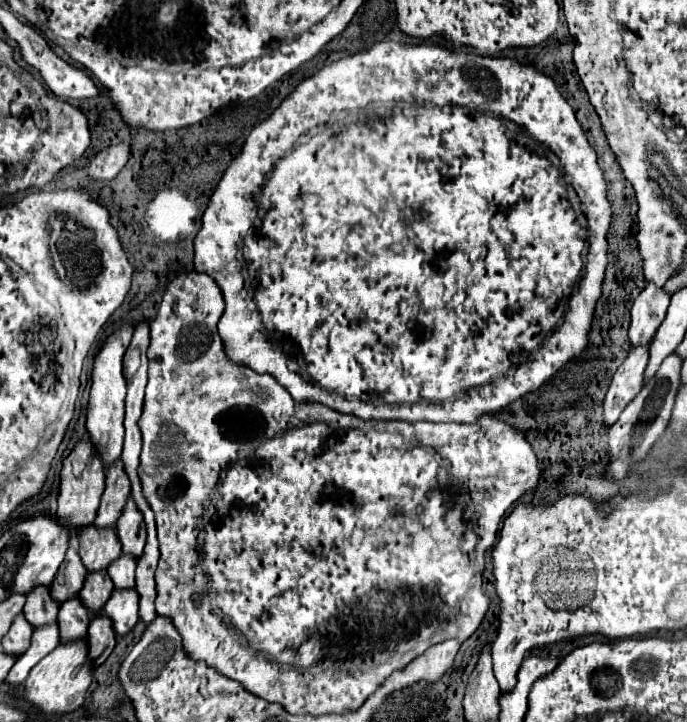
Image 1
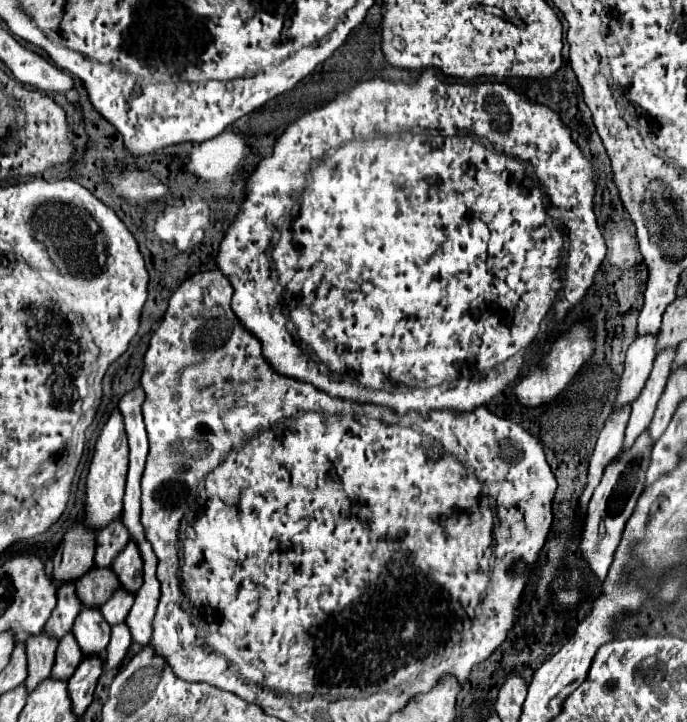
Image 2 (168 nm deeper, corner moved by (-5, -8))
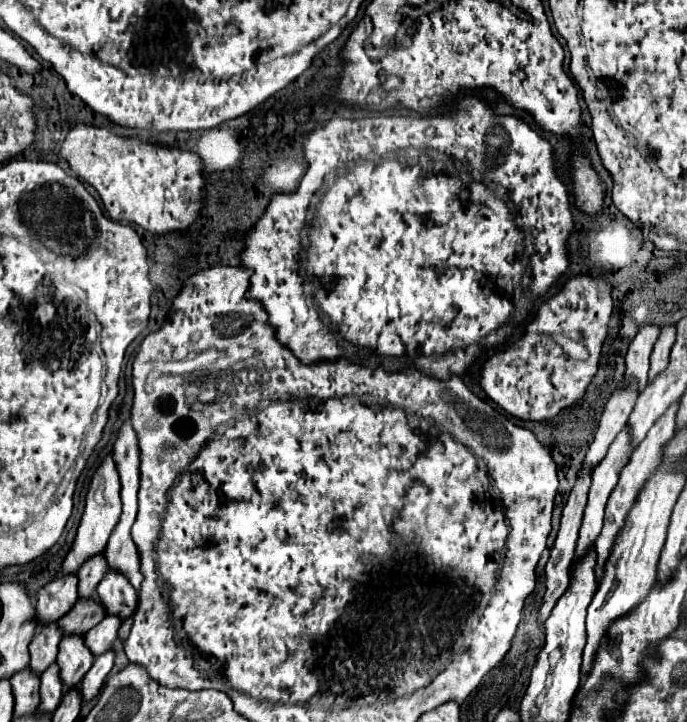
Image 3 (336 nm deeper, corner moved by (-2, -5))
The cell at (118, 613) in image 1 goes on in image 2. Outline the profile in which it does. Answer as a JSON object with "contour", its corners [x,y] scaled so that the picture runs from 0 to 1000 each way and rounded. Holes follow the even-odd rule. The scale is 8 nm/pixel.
{"contour":[[[183,863],[166,866],[166,868],[163,868],[160,891],[157,891],[157,896],[154,896],[154,924],[157,924],[157,927],[169,924],[169,921],[180,913],[189,891],[192,891],[189,868],[186,868]]]}

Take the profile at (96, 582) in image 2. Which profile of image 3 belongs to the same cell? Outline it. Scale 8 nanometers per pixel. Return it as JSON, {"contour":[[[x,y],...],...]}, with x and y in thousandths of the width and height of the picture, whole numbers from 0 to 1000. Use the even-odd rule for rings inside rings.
{"contour":[[[112,831],[106,845],[95,850],[83,864],[92,873],[92,881],[124,881],[135,867],[153,856],[150,839],[132,831]]]}

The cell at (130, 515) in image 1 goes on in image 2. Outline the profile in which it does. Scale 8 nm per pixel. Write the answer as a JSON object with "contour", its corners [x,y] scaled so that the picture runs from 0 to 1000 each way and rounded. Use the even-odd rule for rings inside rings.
{"contour":[[[186,749],[186,755],[172,766],[172,771],[163,780],[166,794],[172,796],[175,807],[183,810],[183,816],[189,819],[201,819],[207,810],[207,769],[201,763],[201,755],[195,749]]]}

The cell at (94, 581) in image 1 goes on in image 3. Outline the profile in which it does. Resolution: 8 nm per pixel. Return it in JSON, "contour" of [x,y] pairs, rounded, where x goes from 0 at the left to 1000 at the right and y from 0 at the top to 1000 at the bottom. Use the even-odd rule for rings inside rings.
{"contour":[[[92,884],[86,892],[83,922],[86,939],[92,947],[92,958],[100,958],[115,950],[121,936],[135,920],[135,906],[127,906],[121,895],[121,884]]]}

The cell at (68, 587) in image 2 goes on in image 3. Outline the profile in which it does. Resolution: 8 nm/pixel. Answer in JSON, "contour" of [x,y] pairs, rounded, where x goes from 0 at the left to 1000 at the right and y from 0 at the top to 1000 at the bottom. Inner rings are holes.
{"contour":[[[83,864],[60,867],[60,873],[48,884],[48,889],[42,892],[42,903],[45,903],[42,925],[48,928],[48,934],[60,936],[80,917],[83,895],[86,895],[89,884],[92,884],[92,875],[86,873]]]}

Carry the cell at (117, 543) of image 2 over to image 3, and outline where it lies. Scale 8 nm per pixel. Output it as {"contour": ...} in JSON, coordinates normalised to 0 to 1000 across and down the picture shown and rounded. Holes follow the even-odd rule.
{"contour":[[[141,767],[138,776],[121,781],[112,789],[112,803],[115,803],[112,820],[115,820],[115,828],[135,828],[138,825],[138,814],[141,814],[141,809],[147,806],[147,801],[153,795],[156,795],[156,781],[150,778],[150,767]]]}

